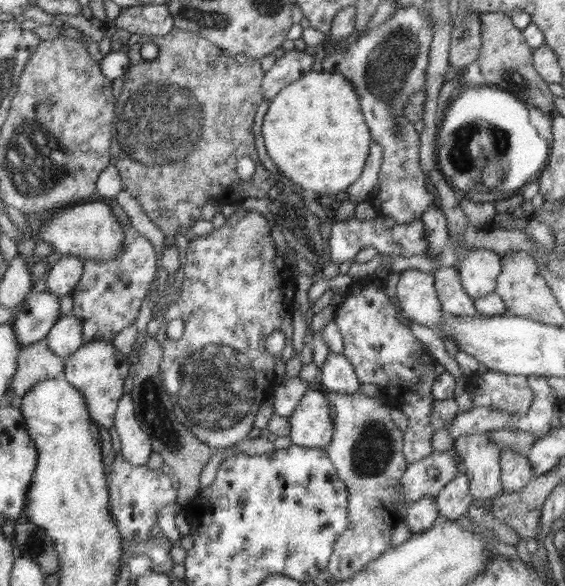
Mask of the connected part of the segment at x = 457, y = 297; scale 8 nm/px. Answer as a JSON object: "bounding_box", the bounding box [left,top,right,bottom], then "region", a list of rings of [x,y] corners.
{"bounding_box":[433,265,480,317],"region":[[[446,265],[436,267],[433,275],[438,300],[445,313],[465,317],[480,315],[474,308],[473,298],[463,289],[456,268]]]}

